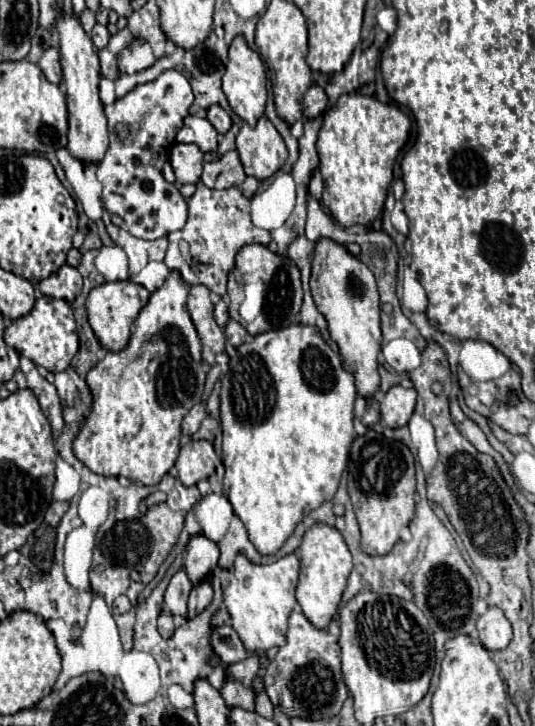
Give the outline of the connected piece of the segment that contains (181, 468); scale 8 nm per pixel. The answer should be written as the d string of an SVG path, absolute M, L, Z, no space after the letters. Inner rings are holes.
M187 441L179 449L179 457L175 461L183 485L195 485L199 479L207 479L215 471L215 459L217 455L211 441Z

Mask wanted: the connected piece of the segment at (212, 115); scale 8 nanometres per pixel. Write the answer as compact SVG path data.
M219 105L207 109L207 119L211 121L211 125L213 125L219 133L227 133L229 127L231 127L231 117L229 117L229 113L227 113L225 109L221 109Z

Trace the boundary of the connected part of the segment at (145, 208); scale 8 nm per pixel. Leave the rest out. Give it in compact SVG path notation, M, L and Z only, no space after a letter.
M163 71L155 81L137 85L125 97L115 99L115 103L105 105L105 115L109 121L109 149L105 157L97 163L97 177L103 183L103 205L109 213L119 215L127 231L139 239L159 239L169 235L171 231L179 231L187 221L187 203L179 189L163 179L163 165L169 159L169 151L175 145L175 135L179 127L183 127L183 119L189 115L189 107L193 103L193 91L187 79L175 71Z

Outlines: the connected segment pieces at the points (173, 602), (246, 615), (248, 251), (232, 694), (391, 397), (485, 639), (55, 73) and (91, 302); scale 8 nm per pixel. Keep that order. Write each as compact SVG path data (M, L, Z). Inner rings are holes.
M179 569L171 581L169 581L169 587L165 591L165 601L163 601L163 609L169 613L169 615L181 615L181 617L187 617L187 597L189 597L189 591L191 591L191 581L185 573L185 569Z
M289 553L269 565L251 563L245 555L237 555L231 567L231 581L223 589L227 611L231 613L231 625L241 637L243 645L249 651L267 651L273 645L285 645L287 619L295 607L295 587L299 577L299 559L295 553Z
M249 243L239 249L235 255L235 267L229 273L227 281L227 297L229 297L229 315L231 319L239 321L251 335L271 331L271 329L283 329L287 325L293 325L299 321L299 309L303 303L303 289L301 289L301 275L297 265L287 257L273 253L267 245L261 243ZM251 283L263 285L263 299L255 307L257 315L249 317L247 311L243 315L243 299L247 295L247 287Z
M223 679L223 685L221 685L219 693L229 707L243 707L243 709L253 709L255 707L253 687L245 685L241 679Z
M393 385L385 393L383 401L379 403L381 419L393 429L407 425L409 417L413 415L413 409L415 409L415 399L417 399L415 389L405 389L401 385Z
M489 607L487 613L483 613L477 619L477 631L479 631L479 641L487 651L505 649L513 635L511 623L499 607Z
M49 47L41 59L39 59L39 67L43 71L43 75L51 81L51 83L61 83L63 75L61 75L61 65L59 65L59 51L55 47Z
M129 279L127 281L109 281L109 283L95 287L91 291L91 295L87 297L87 319L89 319L89 325L91 325L99 345L109 351L121 351L129 343L131 325L147 301L149 301L147 289Z

